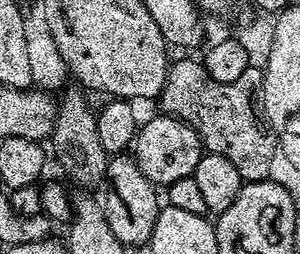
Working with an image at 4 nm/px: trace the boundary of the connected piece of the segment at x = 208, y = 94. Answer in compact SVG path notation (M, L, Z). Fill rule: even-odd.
M173 59L168 65L166 82L158 97L159 111L165 116L178 116L192 125L192 129L200 135L200 143L205 149L222 158L227 158L238 170L241 181L266 180L273 175L272 159L278 156L278 145L276 137L272 135L272 129L268 127L268 122L258 107L263 86L264 70L260 66L249 66L235 82L214 82L214 78L210 78L210 74L199 59Z

